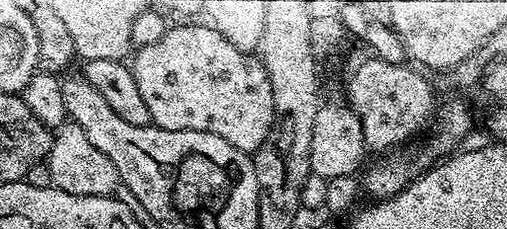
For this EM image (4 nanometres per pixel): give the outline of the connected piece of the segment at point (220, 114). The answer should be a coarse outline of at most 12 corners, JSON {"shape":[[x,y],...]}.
{"shape":[[211,24],[130,61],[151,124],[254,154],[277,119],[267,67]]}

